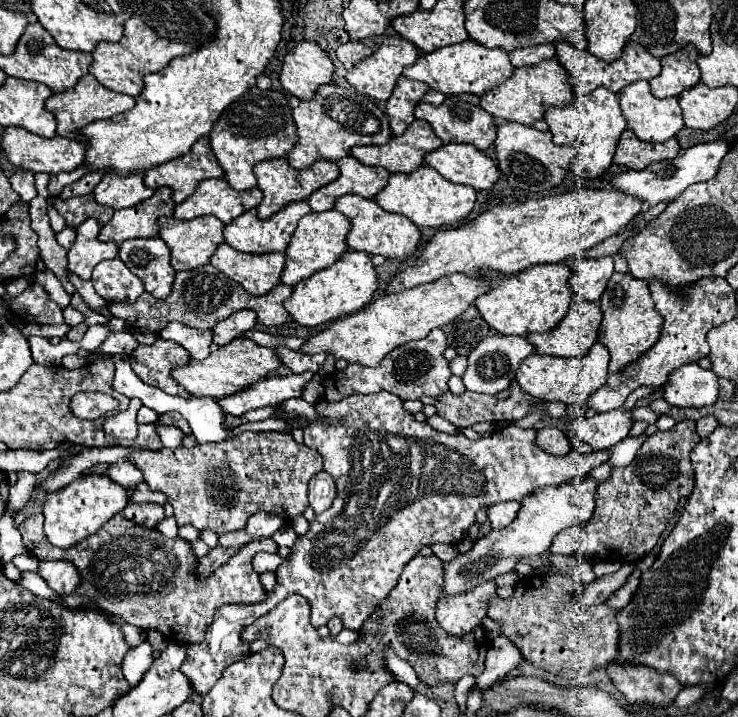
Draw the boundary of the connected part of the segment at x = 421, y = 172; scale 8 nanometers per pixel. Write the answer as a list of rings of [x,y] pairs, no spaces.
[[[420,165],[414,173],[392,173],[388,185],[382,189],[382,193],[378,193],[378,197],[374,197],[374,201],[390,213],[408,217],[418,227],[444,227],[462,221],[472,211],[476,191],[468,185],[450,183],[432,167]]]

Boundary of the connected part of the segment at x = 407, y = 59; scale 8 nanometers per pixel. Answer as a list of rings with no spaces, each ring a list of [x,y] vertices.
[[[390,35],[374,51],[374,55],[358,61],[346,75],[346,79],[356,91],[386,101],[392,95],[402,69],[406,65],[412,65],[418,55],[420,51],[414,43],[400,35]]]

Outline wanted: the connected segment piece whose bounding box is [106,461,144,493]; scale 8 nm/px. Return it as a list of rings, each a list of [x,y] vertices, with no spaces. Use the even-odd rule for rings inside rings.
[[[118,461],[118,465],[112,465],[106,475],[112,479],[112,481],[118,481],[128,493],[134,489],[134,485],[142,483],[142,473],[138,469],[134,469],[132,463],[128,461]]]

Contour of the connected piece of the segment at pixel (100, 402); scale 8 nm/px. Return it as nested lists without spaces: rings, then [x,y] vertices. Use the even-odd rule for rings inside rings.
[[[76,393],[70,401],[70,409],[80,419],[98,419],[118,409],[118,401],[106,393]]]

